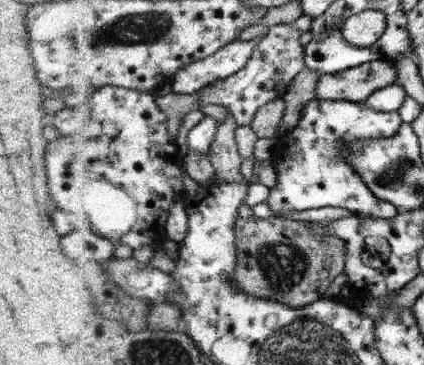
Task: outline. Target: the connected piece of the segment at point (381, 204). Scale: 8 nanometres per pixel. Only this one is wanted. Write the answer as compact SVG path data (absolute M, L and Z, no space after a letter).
M347 100L310 101L303 110L299 125L290 133L279 137L274 149L274 162L278 169L279 183L271 189L271 196L264 209L285 218L285 211L309 211L323 207L345 207L349 211L371 218L389 219L401 210L392 202L376 196L352 167L344 151L353 140L391 137L401 127L397 111L374 110L365 102Z

